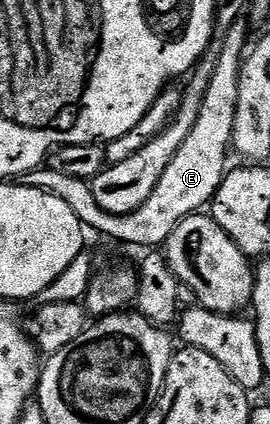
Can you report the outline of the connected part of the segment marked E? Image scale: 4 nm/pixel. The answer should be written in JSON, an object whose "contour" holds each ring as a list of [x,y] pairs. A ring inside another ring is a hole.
{"contour":[[[240,18],[235,25],[222,35],[224,40],[219,48],[217,66],[205,92],[203,105],[197,114],[197,122],[193,122],[193,130],[189,130],[189,138],[178,148],[172,162],[166,167],[160,182],[135,212],[114,213],[105,210],[93,198],[90,183],[81,177],[70,177],[60,171],[40,166],[18,177],[17,183],[26,188],[41,190],[45,194],[53,194],[53,198],[61,198],[69,210],[77,214],[88,229],[101,235],[113,238],[133,246],[144,248],[162,247],[169,234],[176,229],[186,217],[200,213],[213,199],[227,173],[227,152],[230,153],[233,138],[233,122],[237,118],[237,98],[239,97],[239,79],[243,70],[245,53],[248,51],[246,19]],[[204,206],[204,208],[202,208]]]}

